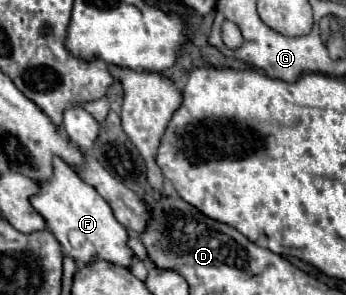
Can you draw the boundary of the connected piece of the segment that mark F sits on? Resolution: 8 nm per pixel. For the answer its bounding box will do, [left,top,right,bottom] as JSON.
[29,157,133,267]

